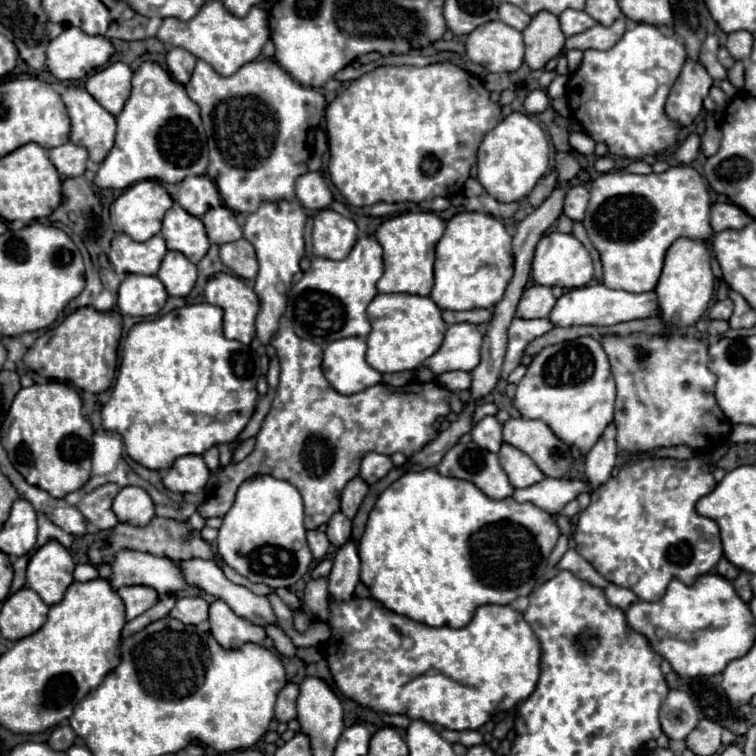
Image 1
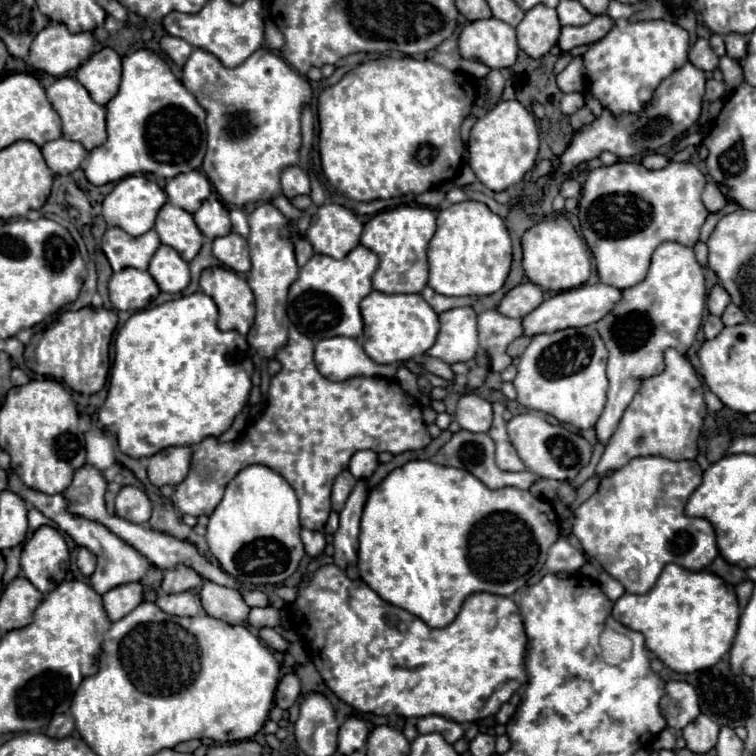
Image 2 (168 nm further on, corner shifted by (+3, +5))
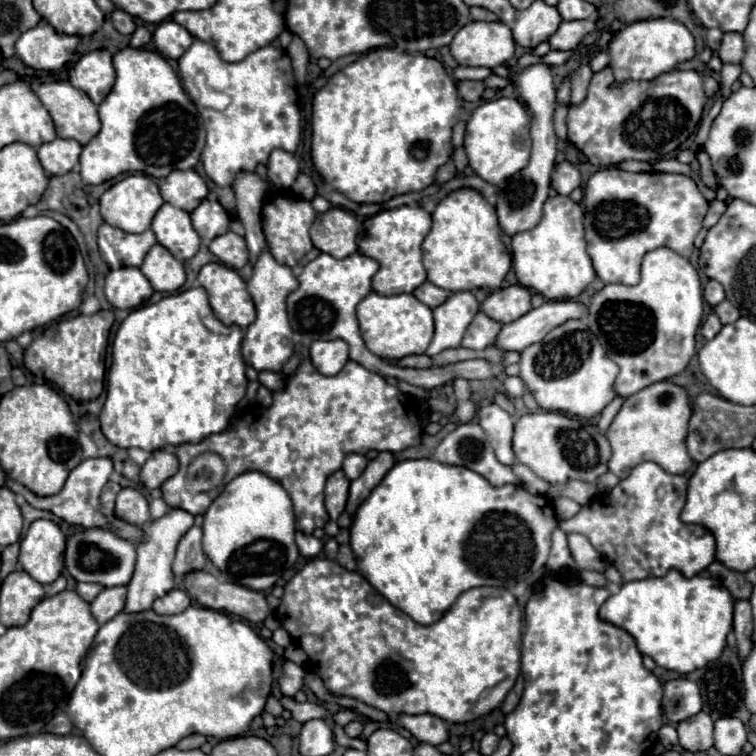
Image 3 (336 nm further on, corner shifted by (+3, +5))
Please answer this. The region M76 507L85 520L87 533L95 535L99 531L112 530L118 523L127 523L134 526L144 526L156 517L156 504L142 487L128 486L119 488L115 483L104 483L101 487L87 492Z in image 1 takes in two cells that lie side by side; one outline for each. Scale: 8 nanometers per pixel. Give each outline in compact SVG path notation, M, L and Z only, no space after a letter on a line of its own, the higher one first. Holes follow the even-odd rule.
M104 483L101 487L87 492L85 497L74 505L84 518L89 535L112 530L118 525L119 521L113 513L112 504L119 490L115 483Z
M142 487L120 488L112 504L113 513L120 523L144 526L156 517L156 504Z

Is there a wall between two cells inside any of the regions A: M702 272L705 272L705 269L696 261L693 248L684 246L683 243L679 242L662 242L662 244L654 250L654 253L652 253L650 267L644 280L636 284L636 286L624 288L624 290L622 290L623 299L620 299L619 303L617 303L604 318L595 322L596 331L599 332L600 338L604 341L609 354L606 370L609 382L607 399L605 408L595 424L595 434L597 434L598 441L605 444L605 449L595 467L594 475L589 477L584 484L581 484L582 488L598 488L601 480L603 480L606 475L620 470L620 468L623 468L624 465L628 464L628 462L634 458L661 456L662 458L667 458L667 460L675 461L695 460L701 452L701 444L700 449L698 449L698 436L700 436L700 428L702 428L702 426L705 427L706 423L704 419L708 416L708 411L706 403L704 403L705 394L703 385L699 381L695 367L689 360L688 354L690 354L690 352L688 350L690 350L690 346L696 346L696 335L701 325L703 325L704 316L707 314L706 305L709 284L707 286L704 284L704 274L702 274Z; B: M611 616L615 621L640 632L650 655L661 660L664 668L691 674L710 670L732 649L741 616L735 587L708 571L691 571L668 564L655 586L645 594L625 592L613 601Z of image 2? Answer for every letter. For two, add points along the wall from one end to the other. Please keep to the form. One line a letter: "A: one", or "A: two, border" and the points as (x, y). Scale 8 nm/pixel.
A: two, border (687, 355), (671, 347), (663, 353), (663, 370), (649, 375), (641, 382), (605, 444)
B: one

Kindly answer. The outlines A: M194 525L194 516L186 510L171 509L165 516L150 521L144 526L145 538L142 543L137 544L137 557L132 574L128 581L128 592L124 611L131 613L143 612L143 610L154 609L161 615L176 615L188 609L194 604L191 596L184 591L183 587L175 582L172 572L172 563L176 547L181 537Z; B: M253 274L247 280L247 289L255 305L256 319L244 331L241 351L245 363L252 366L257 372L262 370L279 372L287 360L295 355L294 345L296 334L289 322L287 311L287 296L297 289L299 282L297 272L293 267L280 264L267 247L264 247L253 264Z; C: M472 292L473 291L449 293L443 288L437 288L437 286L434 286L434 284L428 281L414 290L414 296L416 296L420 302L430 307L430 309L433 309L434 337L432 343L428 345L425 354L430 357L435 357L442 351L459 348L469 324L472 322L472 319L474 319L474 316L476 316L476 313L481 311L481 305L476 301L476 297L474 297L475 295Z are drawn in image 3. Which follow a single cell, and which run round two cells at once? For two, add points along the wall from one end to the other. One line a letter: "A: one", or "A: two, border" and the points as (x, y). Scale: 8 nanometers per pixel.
A: two, border (179, 585), (161, 595), (152, 604), (152, 608)
B: one
C: two, border (451, 293), (439, 306), (433, 309)

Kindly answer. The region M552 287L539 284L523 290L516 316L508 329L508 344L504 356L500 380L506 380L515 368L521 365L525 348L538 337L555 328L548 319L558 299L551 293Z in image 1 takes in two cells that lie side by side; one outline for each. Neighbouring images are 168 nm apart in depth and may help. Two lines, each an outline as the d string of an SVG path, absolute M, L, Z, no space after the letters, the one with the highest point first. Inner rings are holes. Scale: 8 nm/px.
M539 284L526 287L517 305L516 316L528 320L548 318L558 301L551 289L552 287Z
M515 316L508 329L508 344L502 364L500 380L508 379L509 374L521 365L521 359L525 355L525 348L529 346L531 341L542 337L542 335L554 328L554 323L548 318L528 320Z

